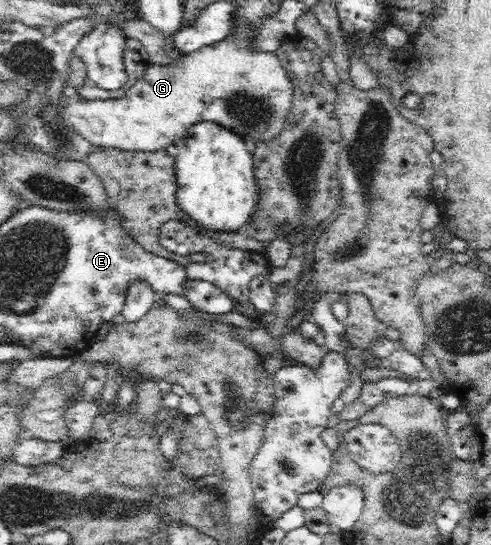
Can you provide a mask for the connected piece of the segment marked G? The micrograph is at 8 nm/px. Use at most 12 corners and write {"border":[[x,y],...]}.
{"border":[[251,26],[151,64],[123,98],[63,96],[95,147],[153,152],[192,124],[269,142],[294,87]]}

